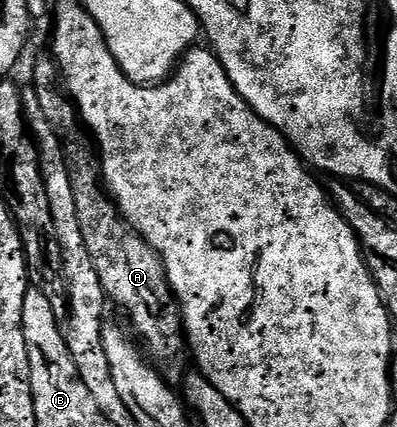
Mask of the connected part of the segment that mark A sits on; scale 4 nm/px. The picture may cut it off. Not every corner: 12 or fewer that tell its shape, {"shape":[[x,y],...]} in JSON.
{"shape":[[45,53],[31,86],[63,144],[102,289],[153,360],[185,350],[160,254],[102,186],[97,148]]}

